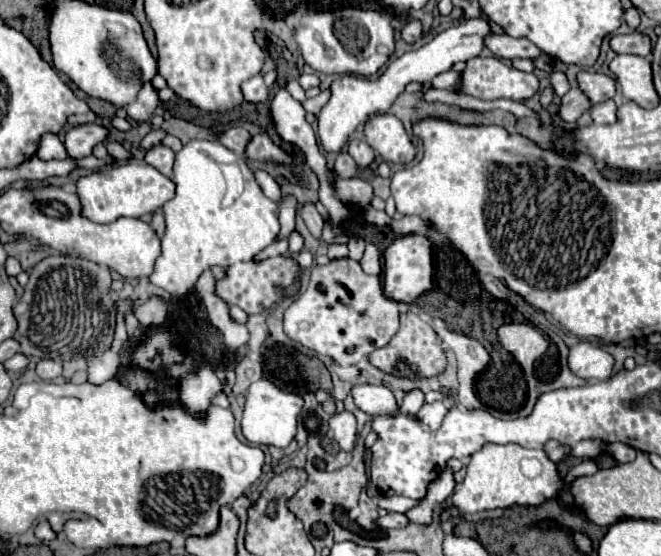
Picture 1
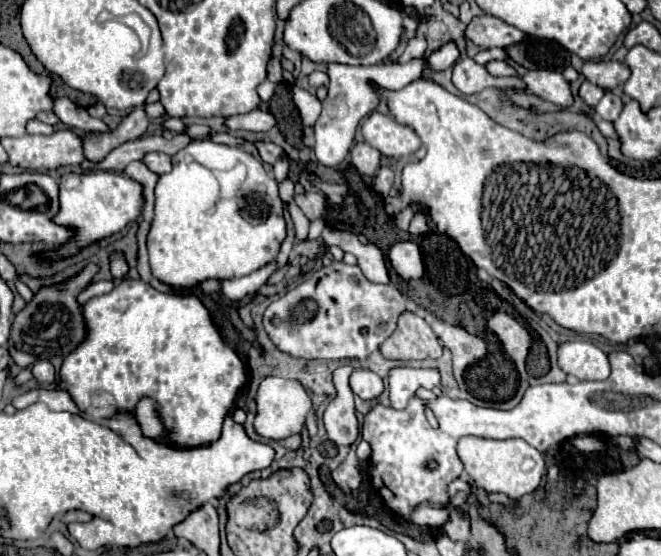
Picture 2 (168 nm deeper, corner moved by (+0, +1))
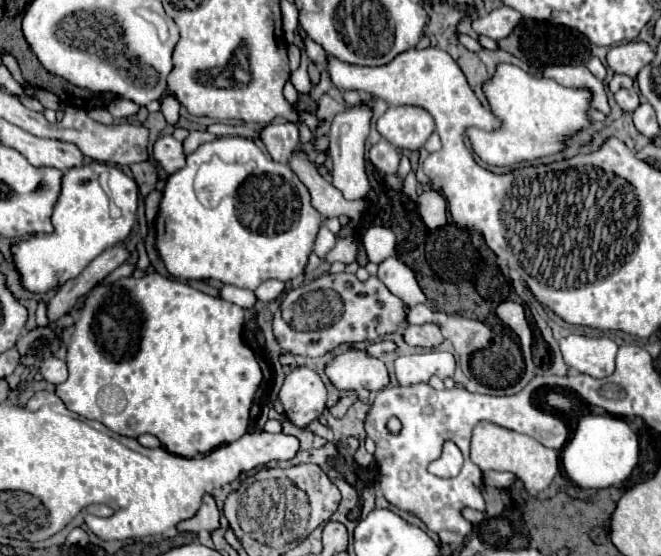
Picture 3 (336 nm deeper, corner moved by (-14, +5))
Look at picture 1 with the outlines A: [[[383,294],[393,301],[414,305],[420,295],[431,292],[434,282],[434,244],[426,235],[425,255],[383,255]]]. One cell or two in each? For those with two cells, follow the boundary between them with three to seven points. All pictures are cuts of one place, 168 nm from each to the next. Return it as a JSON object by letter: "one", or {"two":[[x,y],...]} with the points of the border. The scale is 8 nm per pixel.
{"A":"one"}

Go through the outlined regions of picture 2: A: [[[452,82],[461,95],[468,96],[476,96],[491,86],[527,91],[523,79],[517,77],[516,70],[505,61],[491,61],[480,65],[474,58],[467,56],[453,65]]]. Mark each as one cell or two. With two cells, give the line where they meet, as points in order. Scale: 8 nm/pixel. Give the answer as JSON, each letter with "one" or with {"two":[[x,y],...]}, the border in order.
{"A":{"two":[[485,65],[484,67],[492,75],[516,76]]}}

